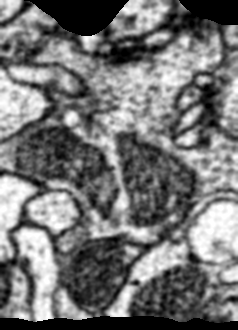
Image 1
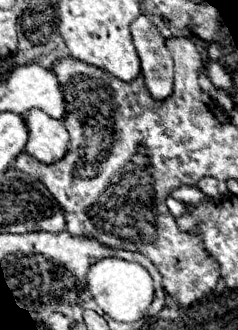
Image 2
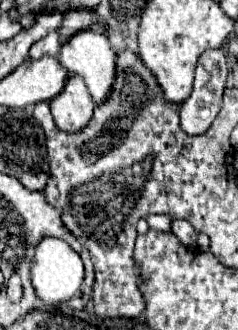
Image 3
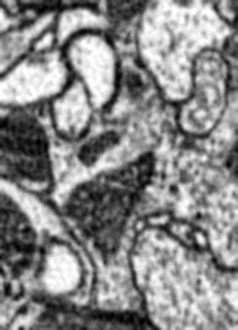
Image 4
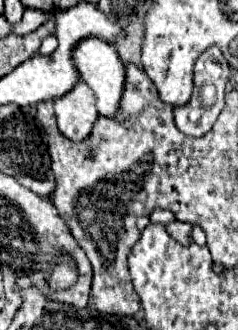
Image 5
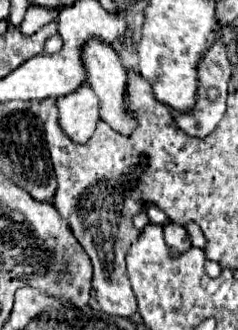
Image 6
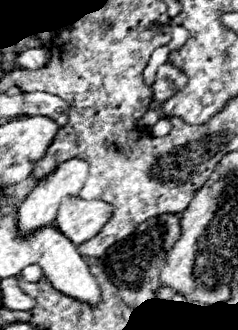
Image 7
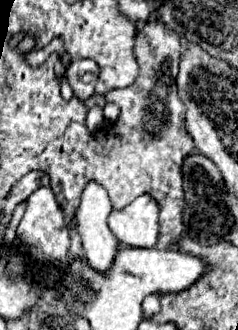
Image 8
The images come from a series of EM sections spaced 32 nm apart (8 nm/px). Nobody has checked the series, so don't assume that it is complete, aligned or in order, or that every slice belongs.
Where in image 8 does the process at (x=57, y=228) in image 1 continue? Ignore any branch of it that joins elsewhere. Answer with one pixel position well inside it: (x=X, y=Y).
(x=136, y=226)

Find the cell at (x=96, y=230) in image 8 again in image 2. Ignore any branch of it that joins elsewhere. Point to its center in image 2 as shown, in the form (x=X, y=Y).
(x=28, y=88)

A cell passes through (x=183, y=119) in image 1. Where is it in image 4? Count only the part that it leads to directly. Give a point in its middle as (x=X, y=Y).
(x=161, y=221)

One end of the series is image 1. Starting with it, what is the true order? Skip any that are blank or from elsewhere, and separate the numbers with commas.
1, 2, 3, 4, 5, 6, 7, 8

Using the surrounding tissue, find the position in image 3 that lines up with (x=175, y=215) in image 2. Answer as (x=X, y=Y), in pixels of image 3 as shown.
(x=140, y=237)

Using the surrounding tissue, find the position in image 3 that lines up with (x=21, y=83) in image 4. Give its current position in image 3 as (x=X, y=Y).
(x=22, y=84)

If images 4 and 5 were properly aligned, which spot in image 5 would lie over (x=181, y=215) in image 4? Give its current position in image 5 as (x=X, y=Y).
(x=182, y=215)

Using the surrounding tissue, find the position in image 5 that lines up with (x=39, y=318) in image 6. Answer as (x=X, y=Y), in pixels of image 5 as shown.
(x=42, y=319)

